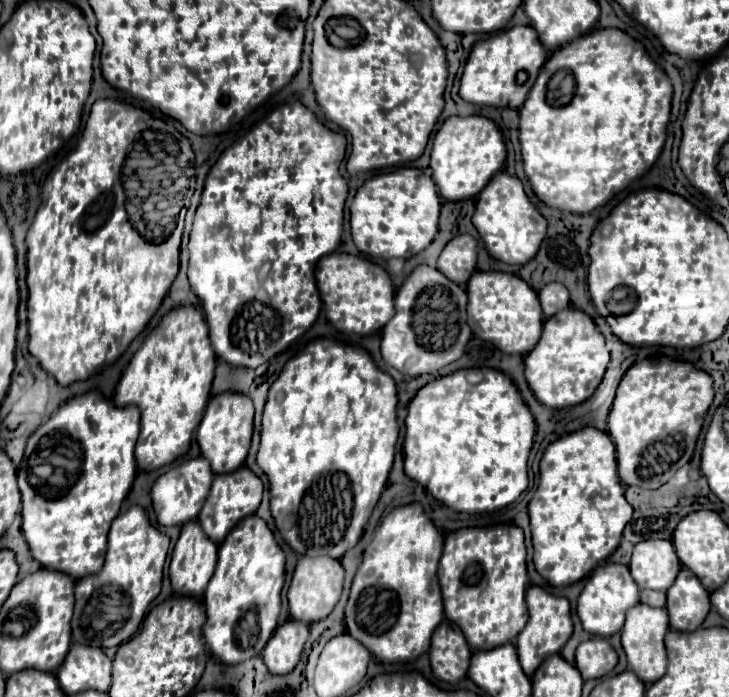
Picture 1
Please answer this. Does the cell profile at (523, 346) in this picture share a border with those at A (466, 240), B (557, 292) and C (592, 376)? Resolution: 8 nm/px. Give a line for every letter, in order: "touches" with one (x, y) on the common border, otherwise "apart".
A: touches (470, 277)
B: touches (540, 305)
C: touches (539, 339)

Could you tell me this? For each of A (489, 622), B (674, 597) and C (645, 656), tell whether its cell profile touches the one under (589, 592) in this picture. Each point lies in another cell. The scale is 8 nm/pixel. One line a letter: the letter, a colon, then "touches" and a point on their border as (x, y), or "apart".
A: apart
B: apart
C: touches (625, 615)

